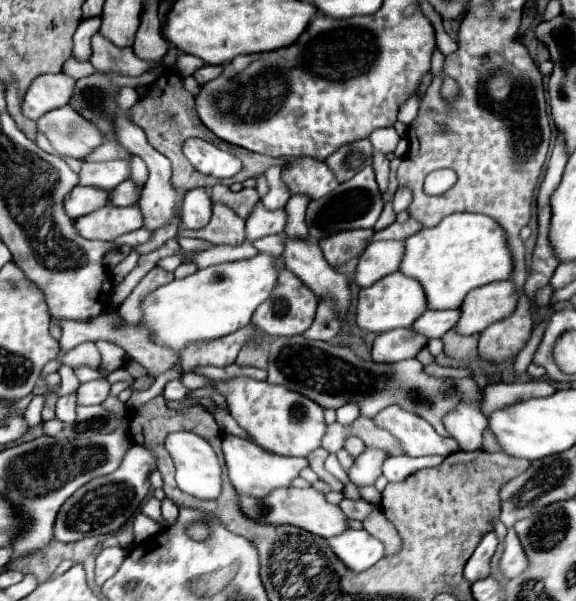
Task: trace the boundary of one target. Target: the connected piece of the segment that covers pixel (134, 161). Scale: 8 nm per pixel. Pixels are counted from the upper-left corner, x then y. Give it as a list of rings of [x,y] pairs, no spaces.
[[[131,155],[130,178],[138,185],[144,186],[148,179],[148,170],[144,161],[138,156]]]

